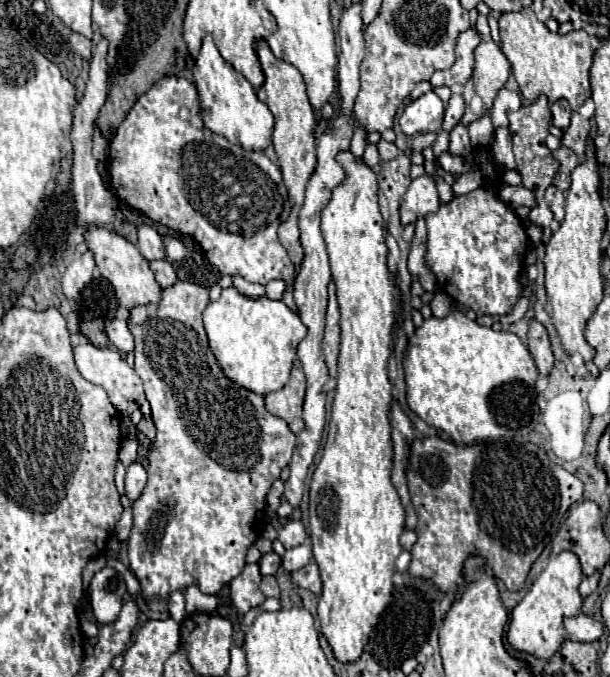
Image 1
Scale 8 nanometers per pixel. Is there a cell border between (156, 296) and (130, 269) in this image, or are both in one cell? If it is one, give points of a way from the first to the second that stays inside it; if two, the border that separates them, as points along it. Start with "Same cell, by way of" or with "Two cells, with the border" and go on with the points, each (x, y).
Same cell, by way of (139, 284)

